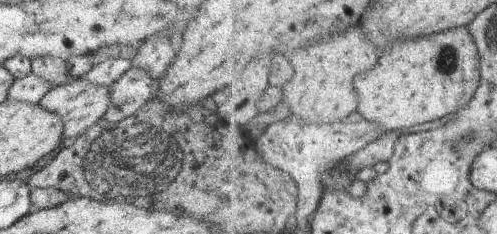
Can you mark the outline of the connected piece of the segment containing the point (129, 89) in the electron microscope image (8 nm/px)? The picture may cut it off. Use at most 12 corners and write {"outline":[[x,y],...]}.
{"outline":[[132,66],[110,85],[102,119],[118,123],[150,97],[151,75]]}

